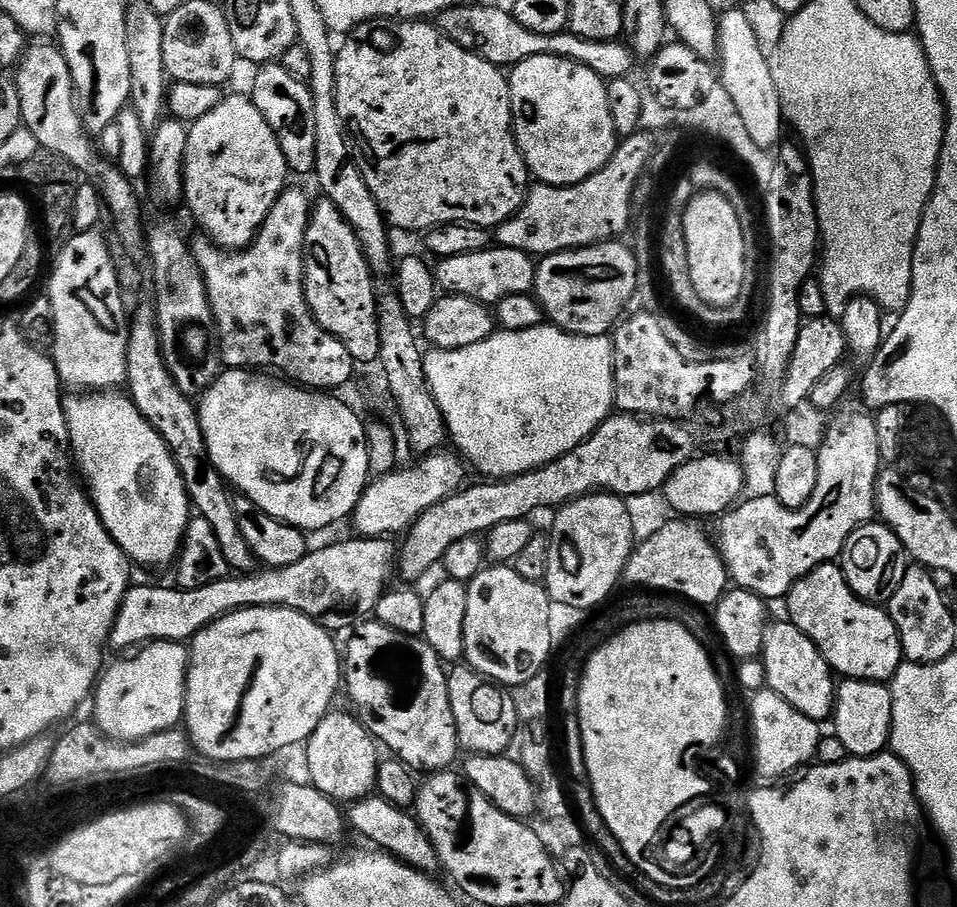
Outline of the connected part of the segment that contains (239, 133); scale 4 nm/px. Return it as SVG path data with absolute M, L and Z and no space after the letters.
M225 95L206 118L198 118L189 127L183 199L186 204L188 200L189 210L213 244L225 250L249 247L284 193L288 179L282 146L247 95Z

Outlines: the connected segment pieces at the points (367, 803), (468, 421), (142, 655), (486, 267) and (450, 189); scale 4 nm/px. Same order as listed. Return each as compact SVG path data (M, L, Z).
M371 794L363 800L357 800L347 809L346 820L351 831L353 828L358 835L365 836L370 843L376 844L372 846L395 856L403 864L429 874L441 871L440 859L436 857L434 846L411 811L392 805L379 794Z
M548 322L539 324L537 328L521 332L500 330L488 340L458 350L437 348L429 351L424 357L424 369L426 370L428 387L432 390L432 397L438 402L438 406L448 423L448 435L451 443L453 445L456 443L460 447L461 453L459 452L459 455L469 465L472 463L484 475L481 477L492 480L507 480L510 474L521 476L527 472L533 472L535 468L544 468L550 462L562 458L570 450L578 447L583 440L590 438L594 434L594 430L598 430L600 423L613 415L616 403L616 379L614 378L616 367L612 361L612 336L575 336L572 332L566 332L563 328L555 327Z
M162 640L141 647L132 655L136 654L129 660L111 661L94 689L95 727L105 736L124 742L145 740L177 727L184 719L189 649L183 643Z
M489 246L486 250L474 254L445 256L435 265L434 271L437 285L445 293L469 296L482 304L495 306L502 298L510 298L523 292L531 293L536 286L536 265L537 261L524 252L513 248Z
M400 20L399 22L369 22L360 25L355 29L354 35L344 45L339 45L336 53L336 101L338 102L338 114L342 118L347 135L350 137L350 147L352 149L352 159L355 160L358 170L362 170L362 178L366 178L366 186L370 186L370 194L374 194L374 198L378 202L378 206L384 211L384 218L388 221L393 229L401 228L404 232L421 232L427 234L433 228L442 228L445 224L473 224L479 228L487 228L495 230L501 224L505 224L515 212L520 211L524 207L524 200L528 197L530 187L530 173L526 162L522 158L520 148L516 145L516 134L512 127L512 85L509 77L505 75L496 65L486 62L486 58L482 58L478 54L474 54L470 50L462 50L462 46L458 46L458 42L450 42L450 38L446 38L446 34L440 32L439 27L435 23L419 20Z

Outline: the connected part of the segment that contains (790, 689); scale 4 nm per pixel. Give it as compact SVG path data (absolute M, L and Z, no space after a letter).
M769 623L768 633L764 636L762 663L767 687L786 698L786 702L790 702L794 710L806 714L806 718L824 722L827 716L829 719L833 715L836 707L837 677L818 646L814 646L814 642L810 642L810 638L806 638L798 626L783 623Z

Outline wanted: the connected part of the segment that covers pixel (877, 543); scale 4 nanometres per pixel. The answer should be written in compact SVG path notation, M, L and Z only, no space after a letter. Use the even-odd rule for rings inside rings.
M869 522L852 531L838 557L838 563L850 590L854 590L859 600L884 606L890 598L894 598L894 590L902 586L902 578L910 567L910 557L898 534L894 534L894 530L890 530L887 524Z

